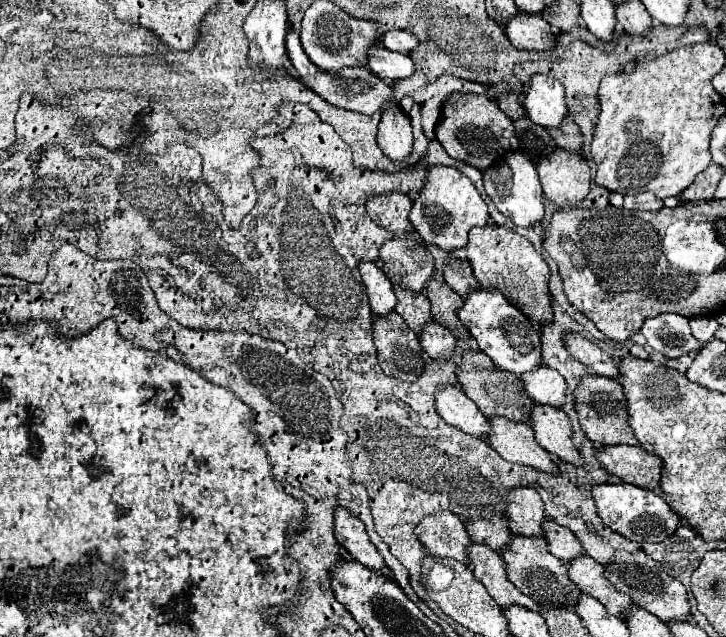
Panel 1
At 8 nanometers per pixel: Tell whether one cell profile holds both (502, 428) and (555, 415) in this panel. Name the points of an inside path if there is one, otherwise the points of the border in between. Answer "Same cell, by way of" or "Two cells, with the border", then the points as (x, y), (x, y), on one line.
Two cells, with the border (528, 423), (530, 424), (531, 430), (533, 430), (533, 432), (535, 433), (536, 441), (548, 453), (551, 453), (551, 456), (555, 459)

